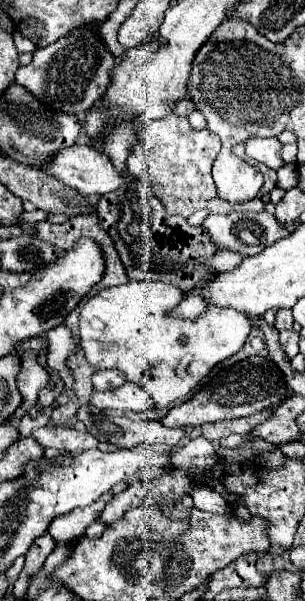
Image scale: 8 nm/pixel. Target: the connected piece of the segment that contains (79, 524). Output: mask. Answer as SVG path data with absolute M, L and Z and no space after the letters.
M112 493L102 495L96 503L88 505L88 507L80 507L76 511L70 511L68 515L60 515L56 517L50 527L48 527L48 535L56 541L56 543L70 543L76 537L84 535L86 527L100 517L104 505L112 499Z

